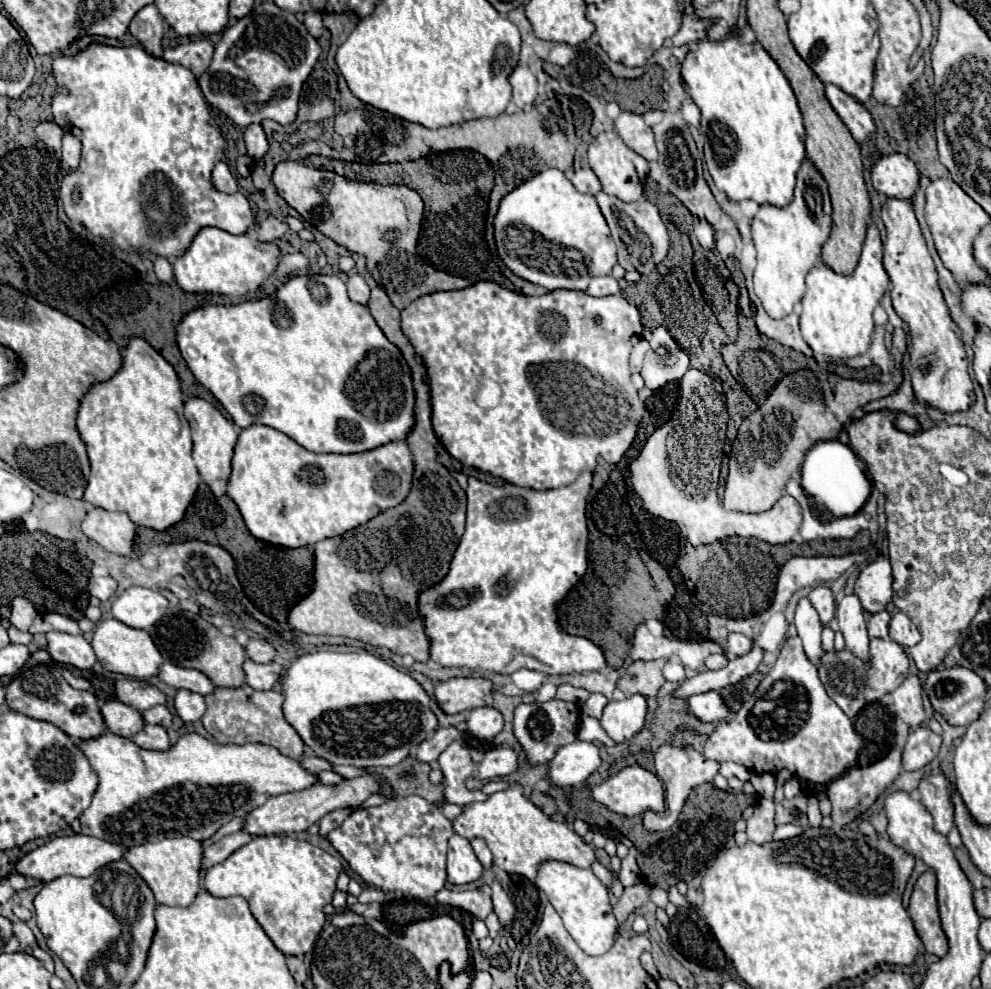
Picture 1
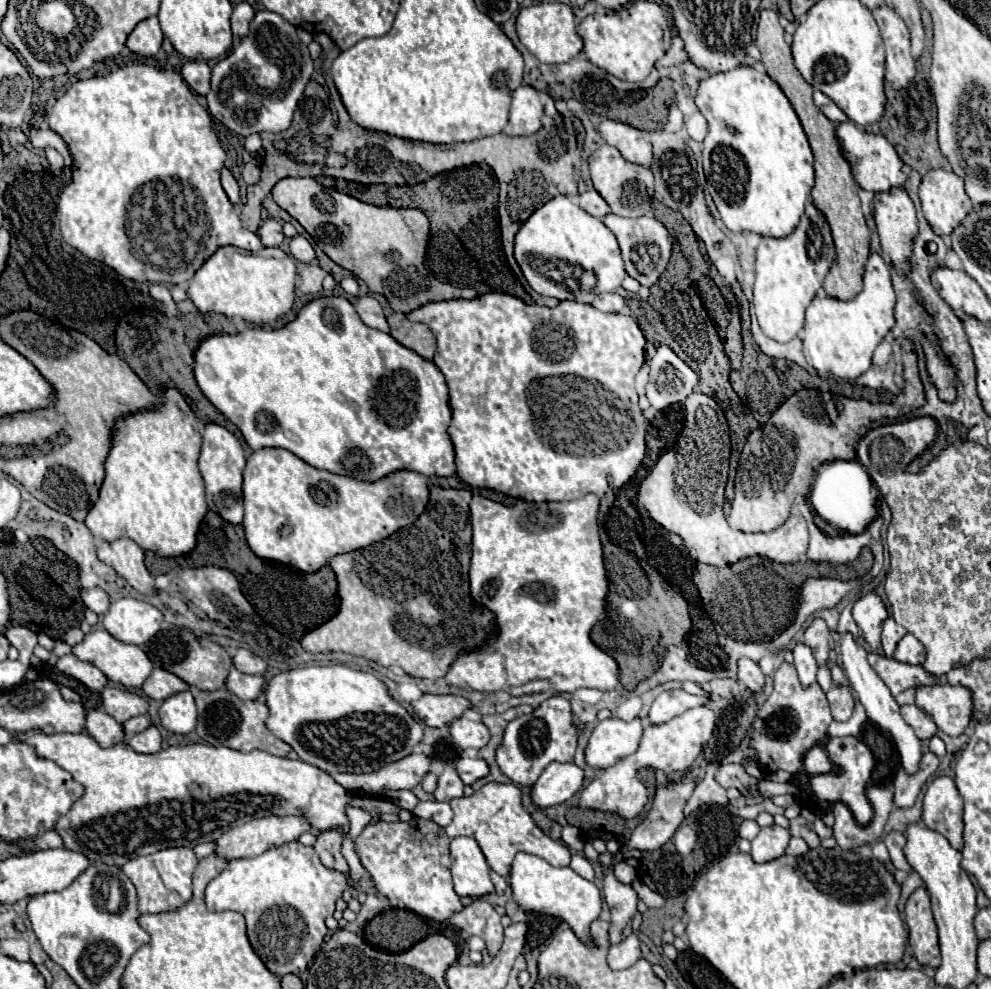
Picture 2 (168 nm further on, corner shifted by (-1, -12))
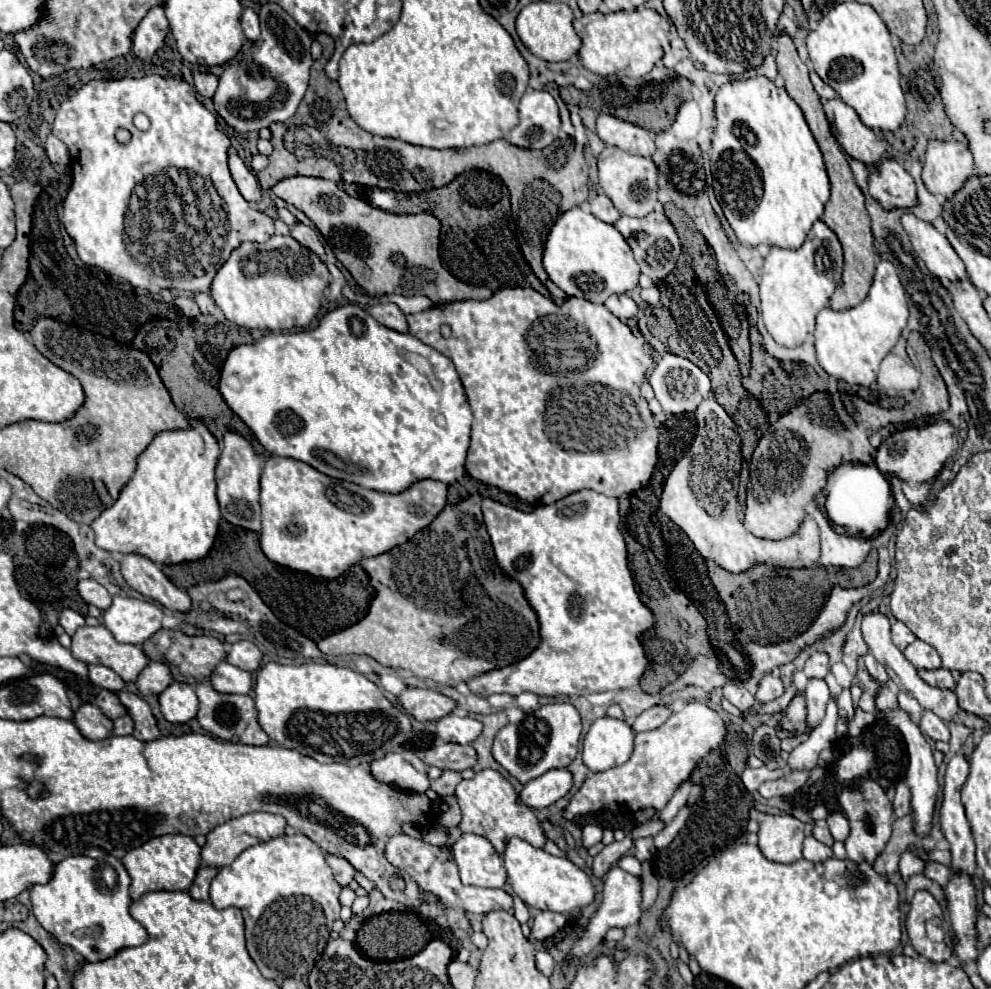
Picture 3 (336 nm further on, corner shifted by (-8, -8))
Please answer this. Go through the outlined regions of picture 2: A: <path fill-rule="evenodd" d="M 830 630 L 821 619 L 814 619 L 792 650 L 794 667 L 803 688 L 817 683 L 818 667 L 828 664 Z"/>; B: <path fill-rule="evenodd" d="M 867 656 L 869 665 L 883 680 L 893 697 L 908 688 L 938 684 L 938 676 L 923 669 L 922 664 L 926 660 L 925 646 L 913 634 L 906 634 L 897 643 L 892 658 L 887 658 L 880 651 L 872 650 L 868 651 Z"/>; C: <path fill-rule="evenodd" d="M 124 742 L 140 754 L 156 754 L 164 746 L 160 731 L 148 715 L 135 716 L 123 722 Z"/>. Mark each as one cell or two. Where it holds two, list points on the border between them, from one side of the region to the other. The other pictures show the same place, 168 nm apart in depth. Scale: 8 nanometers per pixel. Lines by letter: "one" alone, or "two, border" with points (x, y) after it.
A: two, border (802, 640), (810, 649), (811, 655), (818, 666)
B: two, border (893, 657), (904, 663), (921, 665)
C: two, border (151, 725), (149, 724), (136, 733), (129, 742)

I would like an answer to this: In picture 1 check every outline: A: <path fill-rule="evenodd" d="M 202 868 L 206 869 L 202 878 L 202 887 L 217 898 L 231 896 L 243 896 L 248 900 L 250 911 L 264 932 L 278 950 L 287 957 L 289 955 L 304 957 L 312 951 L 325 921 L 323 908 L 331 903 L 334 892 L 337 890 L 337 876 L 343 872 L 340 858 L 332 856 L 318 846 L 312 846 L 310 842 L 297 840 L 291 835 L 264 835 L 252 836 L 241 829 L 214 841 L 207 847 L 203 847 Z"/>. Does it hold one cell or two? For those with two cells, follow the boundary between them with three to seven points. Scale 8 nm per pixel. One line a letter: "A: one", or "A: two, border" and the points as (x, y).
A: two, border (254, 837), (238, 847), (222, 861), (206, 869)

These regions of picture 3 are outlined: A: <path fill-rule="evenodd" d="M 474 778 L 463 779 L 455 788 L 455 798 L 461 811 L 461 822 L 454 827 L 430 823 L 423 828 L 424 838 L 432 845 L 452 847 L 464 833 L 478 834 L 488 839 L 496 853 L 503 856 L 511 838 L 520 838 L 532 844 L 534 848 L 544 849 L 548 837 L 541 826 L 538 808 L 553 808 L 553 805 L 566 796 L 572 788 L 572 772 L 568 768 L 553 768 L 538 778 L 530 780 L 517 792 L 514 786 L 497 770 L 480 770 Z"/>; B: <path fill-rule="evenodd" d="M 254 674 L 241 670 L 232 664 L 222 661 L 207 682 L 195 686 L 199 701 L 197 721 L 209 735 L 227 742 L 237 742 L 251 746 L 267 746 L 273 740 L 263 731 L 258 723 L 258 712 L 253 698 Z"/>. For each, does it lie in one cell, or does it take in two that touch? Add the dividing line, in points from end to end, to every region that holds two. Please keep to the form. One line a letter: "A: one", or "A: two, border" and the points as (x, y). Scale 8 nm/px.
A: two, border (519, 792), (517, 797), (537, 812)
B: two, border (209, 680), (219, 691), (251, 694)

